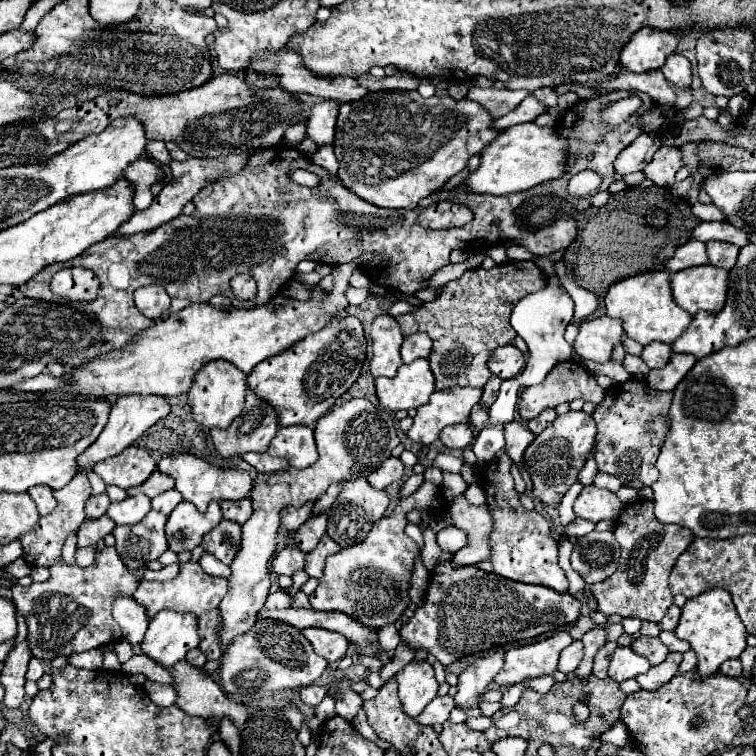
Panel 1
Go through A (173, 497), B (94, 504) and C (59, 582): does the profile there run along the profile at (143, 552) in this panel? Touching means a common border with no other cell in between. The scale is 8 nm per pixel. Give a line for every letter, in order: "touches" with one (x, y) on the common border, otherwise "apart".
A: touches (160, 512)
B: apart
C: touches (120, 558)

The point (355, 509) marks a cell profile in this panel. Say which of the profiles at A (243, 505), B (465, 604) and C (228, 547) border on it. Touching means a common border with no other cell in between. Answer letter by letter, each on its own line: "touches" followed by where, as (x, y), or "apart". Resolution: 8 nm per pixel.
A: apart
B: apart
C: apart

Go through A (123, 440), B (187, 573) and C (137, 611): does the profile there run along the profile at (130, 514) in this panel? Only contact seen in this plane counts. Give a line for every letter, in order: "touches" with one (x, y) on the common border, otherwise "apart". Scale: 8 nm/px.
A: apart
B: apart
C: apart

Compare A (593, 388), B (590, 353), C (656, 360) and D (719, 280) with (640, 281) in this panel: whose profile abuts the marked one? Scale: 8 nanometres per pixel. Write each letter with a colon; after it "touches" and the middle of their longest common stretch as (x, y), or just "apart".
A: apart
B: touches (618, 320)
C: touches (658, 341)
D: touches (674, 300)

